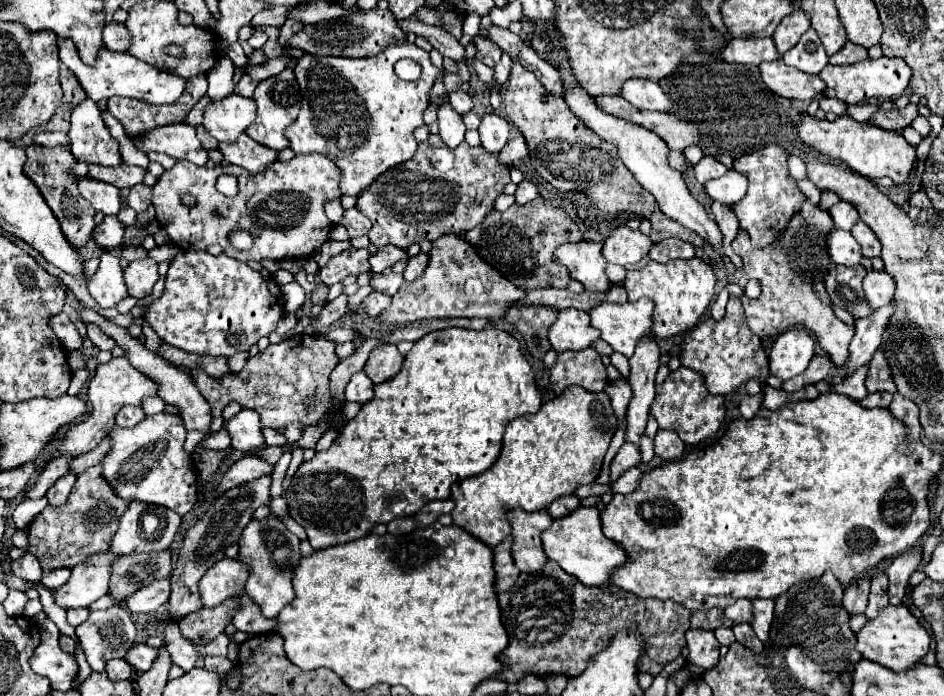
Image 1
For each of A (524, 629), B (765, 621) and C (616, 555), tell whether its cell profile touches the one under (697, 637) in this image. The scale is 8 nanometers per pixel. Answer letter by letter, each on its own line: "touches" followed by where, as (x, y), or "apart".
A: touches (685, 636)
B: apart
C: apart

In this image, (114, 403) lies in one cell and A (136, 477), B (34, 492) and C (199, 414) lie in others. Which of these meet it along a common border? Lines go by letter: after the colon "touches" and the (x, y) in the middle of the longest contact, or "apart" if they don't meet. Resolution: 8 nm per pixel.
A: touches (109, 429)
B: touches (62, 456)
C: touches (142, 373)

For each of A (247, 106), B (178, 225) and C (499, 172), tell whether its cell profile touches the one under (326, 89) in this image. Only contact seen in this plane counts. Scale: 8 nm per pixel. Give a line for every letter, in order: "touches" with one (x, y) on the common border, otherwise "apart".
A: apart
B: touches (328, 159)
C: touches (388, 168)

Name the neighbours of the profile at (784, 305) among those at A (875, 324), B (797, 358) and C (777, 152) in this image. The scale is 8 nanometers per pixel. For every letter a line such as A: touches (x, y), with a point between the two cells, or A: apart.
A: touches (848, 349)
B: touches (800, 328)
C: touches (779, 233)

